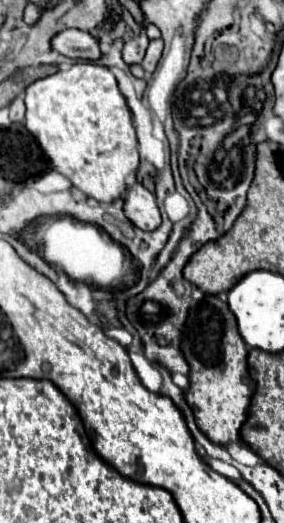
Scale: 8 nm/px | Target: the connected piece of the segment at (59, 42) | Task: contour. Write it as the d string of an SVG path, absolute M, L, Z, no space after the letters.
M65 29L51 39L51 49L73 57L73 59L87 59L95 61L101 57L101 49L97 45L97 39L81 29Z

